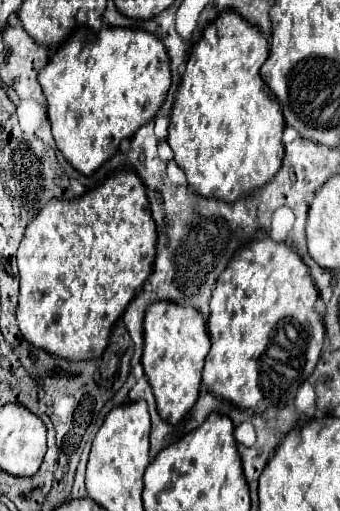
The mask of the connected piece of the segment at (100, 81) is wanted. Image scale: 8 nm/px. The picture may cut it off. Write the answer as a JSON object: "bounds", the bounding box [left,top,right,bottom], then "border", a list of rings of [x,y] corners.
{"bounds":[39,27,171,175],"border":[[[79,27],[39,71],[39,83],[47,97],[47,117],[53,127],[57,149],[83,175],[99,169],[117,149],[121,139],[133,137],[139,127],[155,117],[171,85],[169,55],[165,45],[147,31],[103,27],[97,33]]]}

